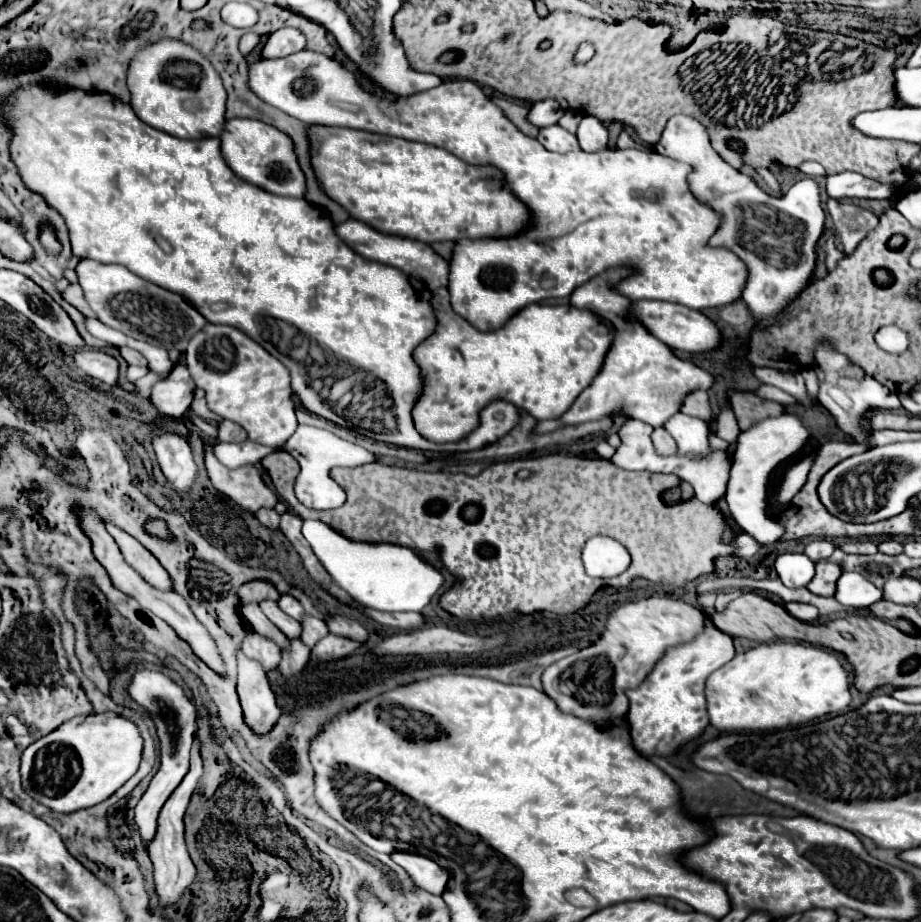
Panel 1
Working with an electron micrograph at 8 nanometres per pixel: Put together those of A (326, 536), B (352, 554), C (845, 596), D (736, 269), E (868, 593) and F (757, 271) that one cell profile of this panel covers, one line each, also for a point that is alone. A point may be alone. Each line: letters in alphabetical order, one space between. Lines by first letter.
A B
C E
D
F

